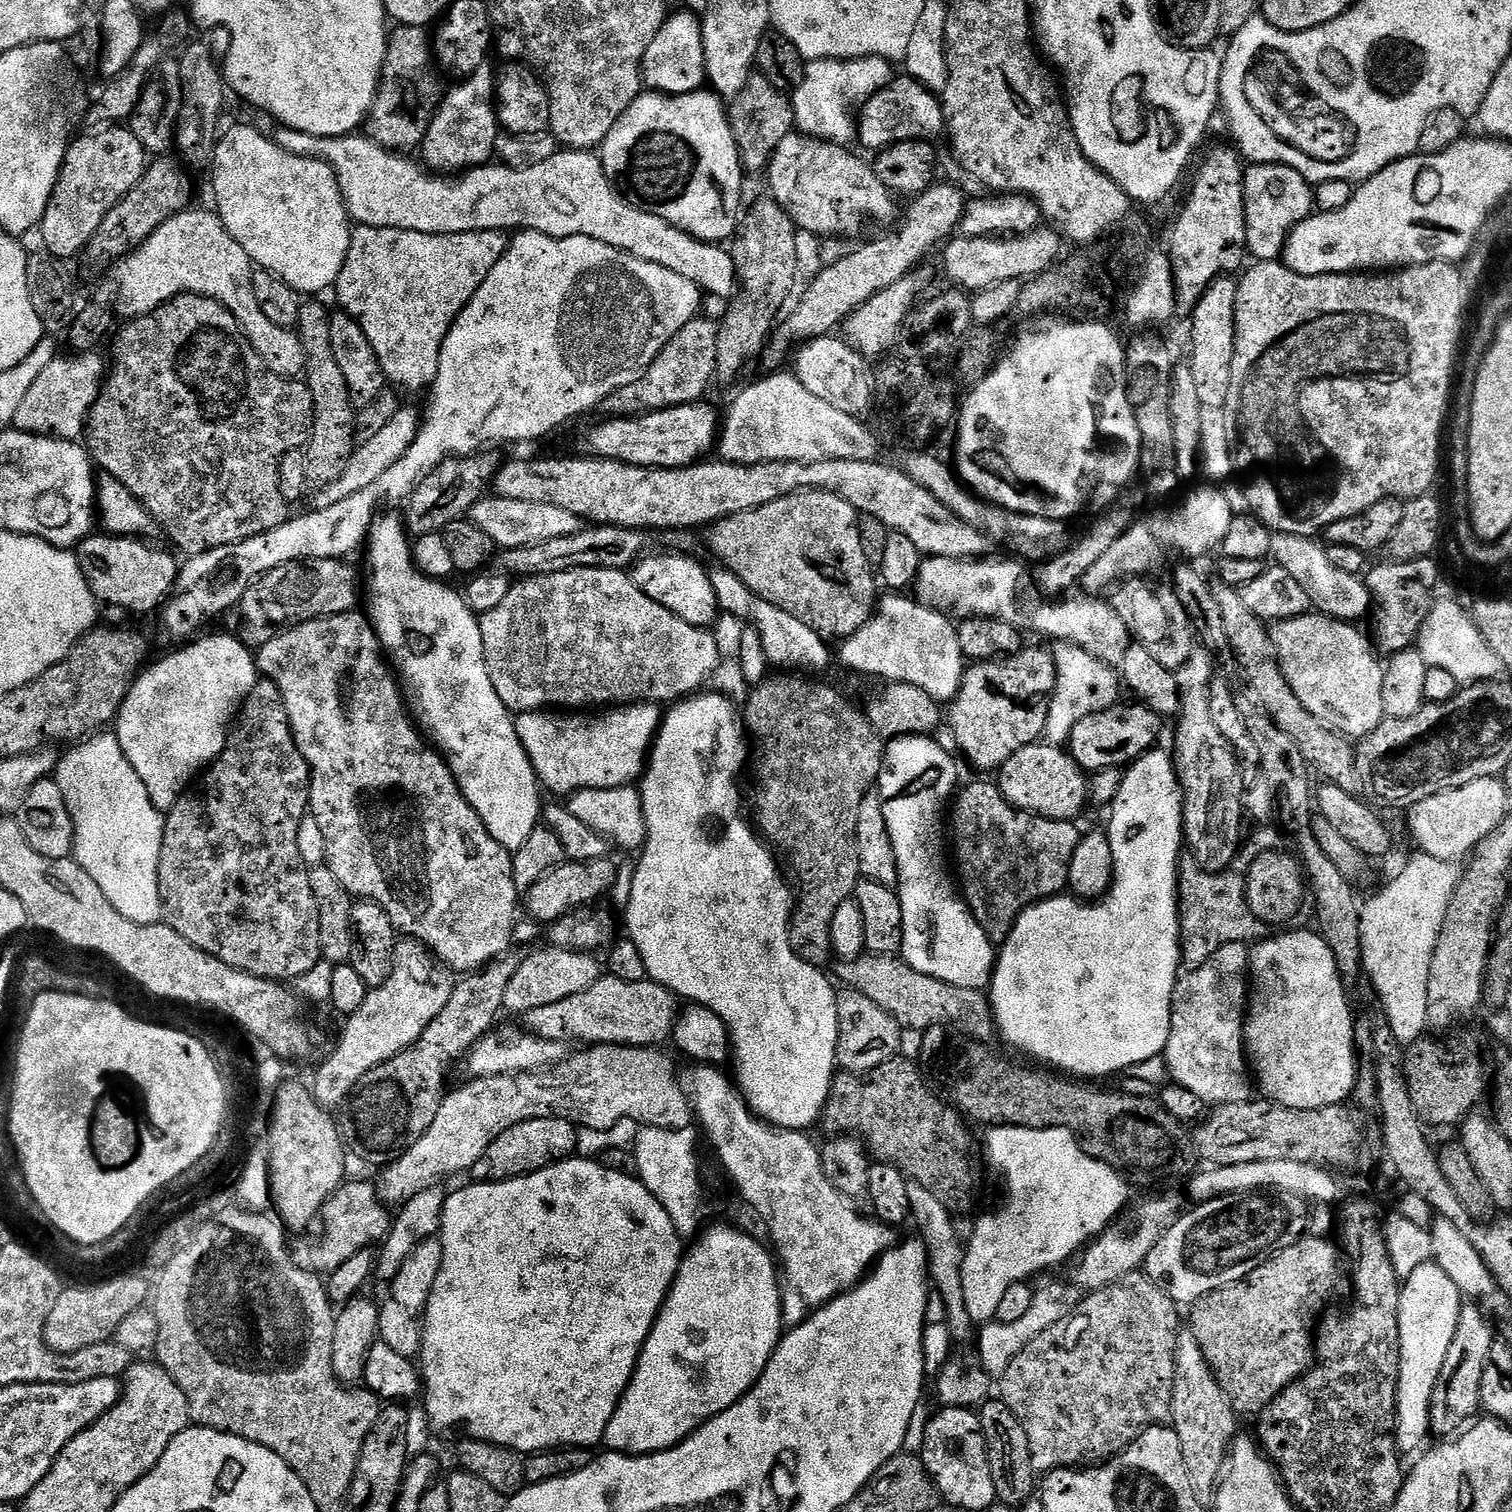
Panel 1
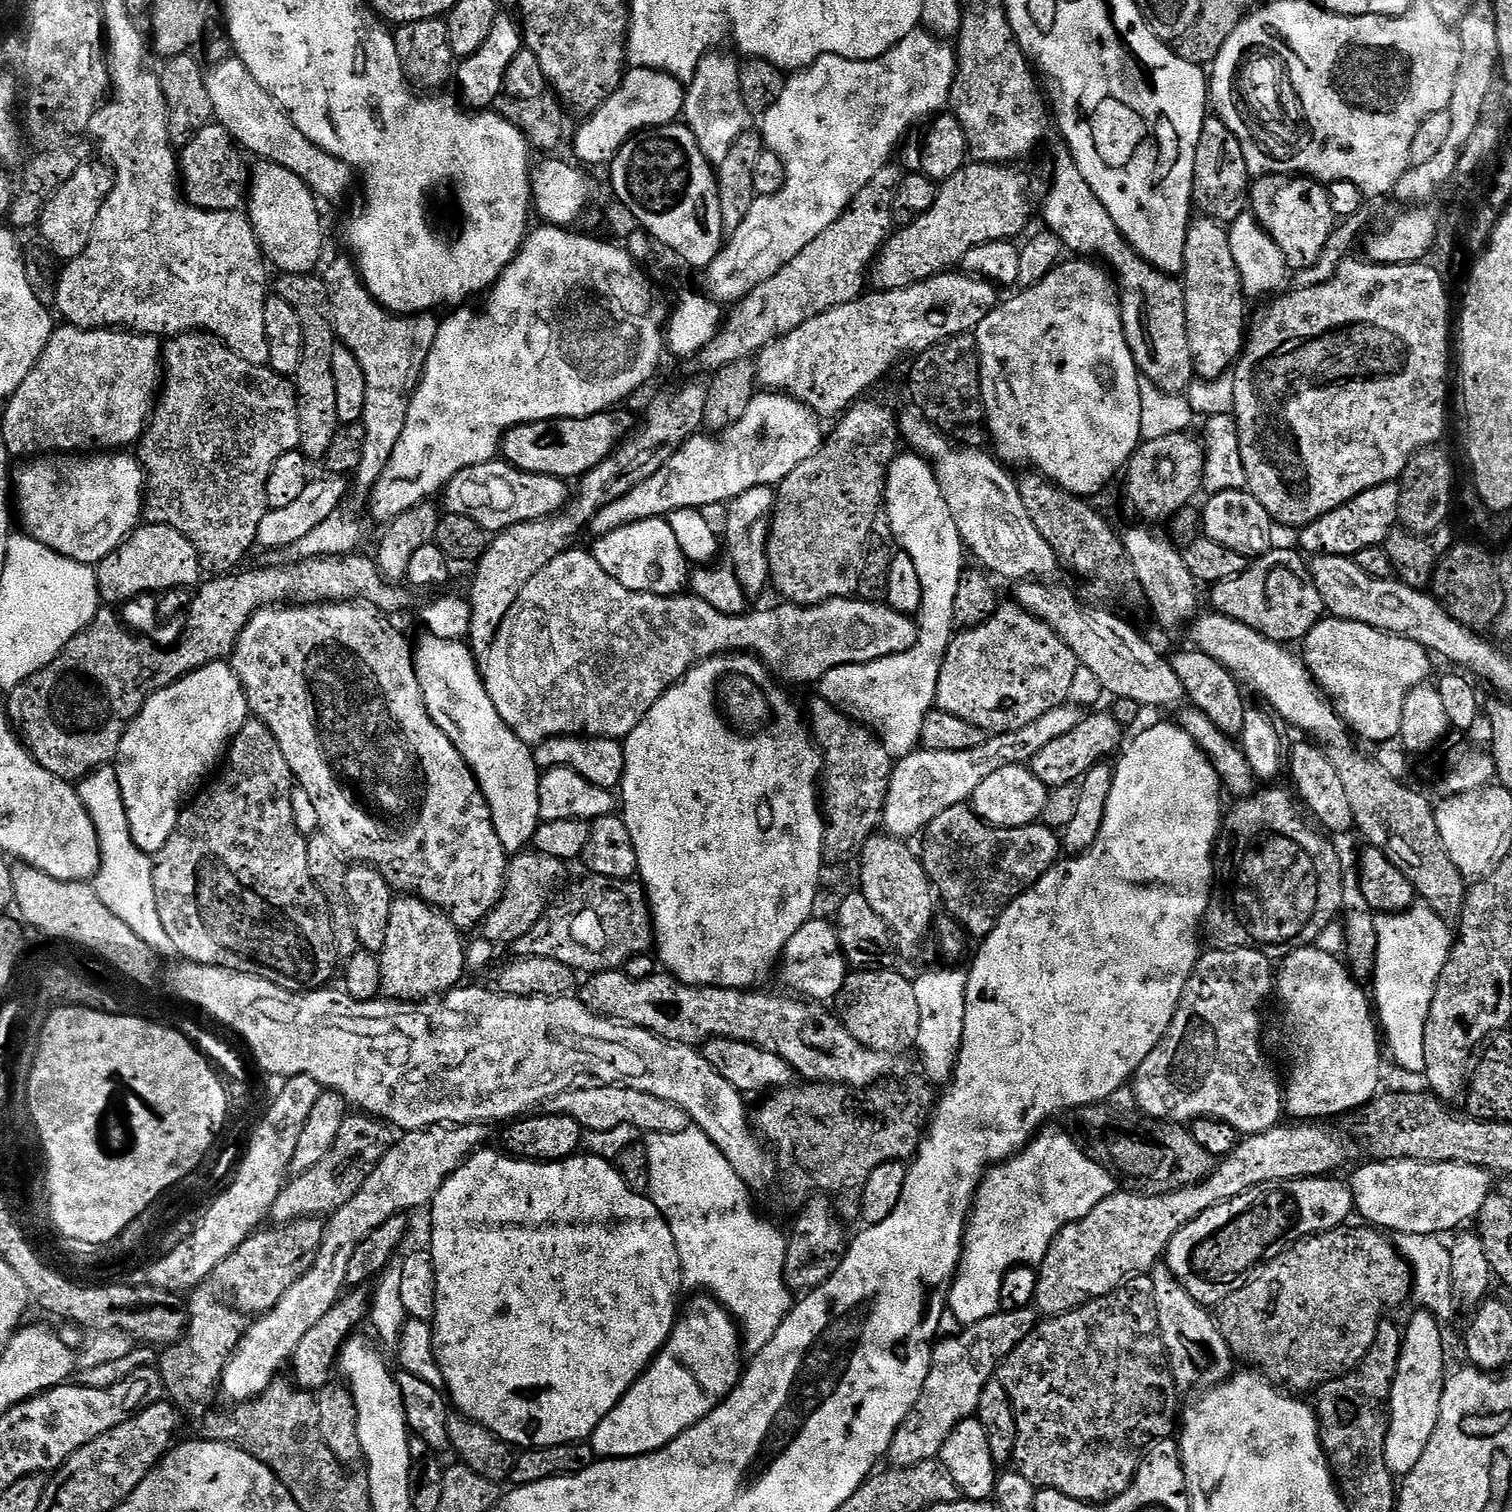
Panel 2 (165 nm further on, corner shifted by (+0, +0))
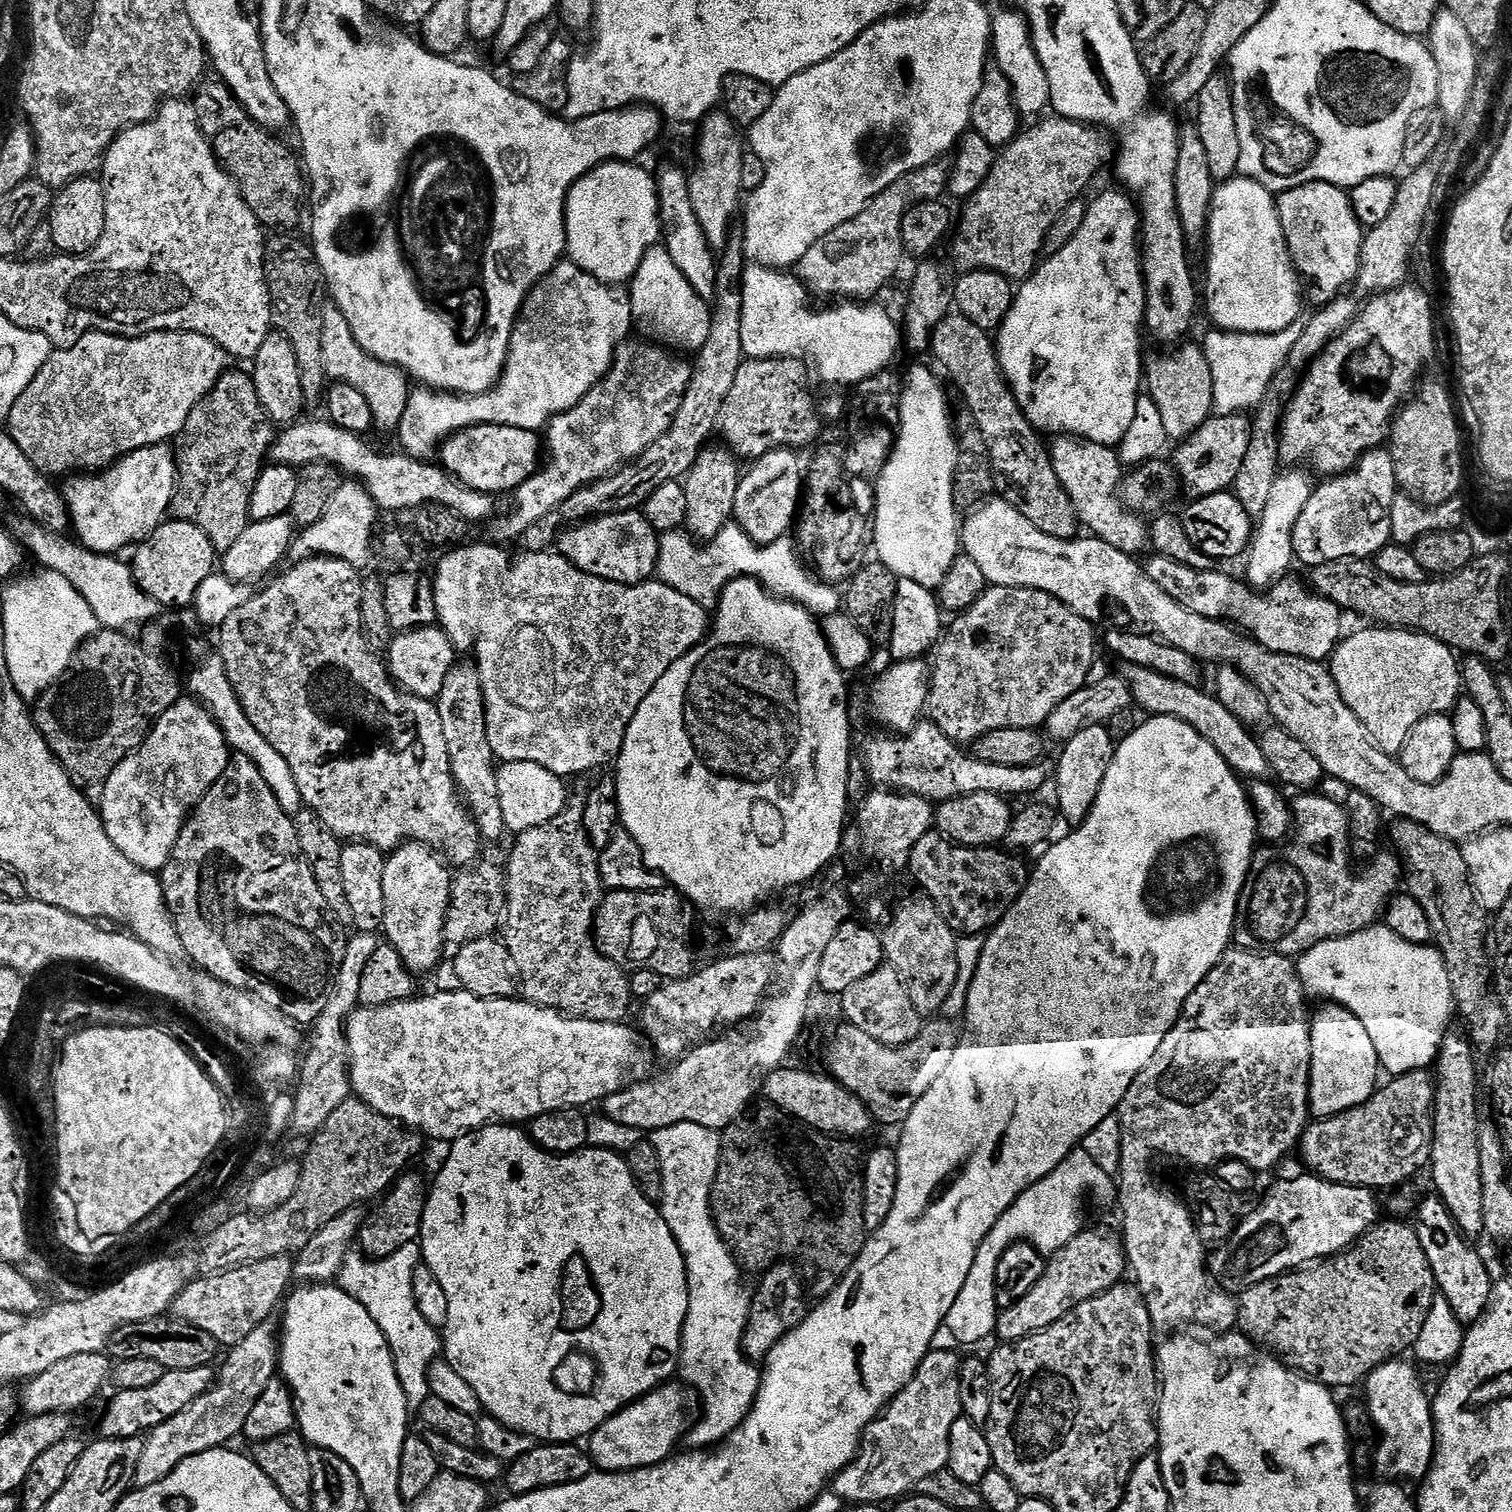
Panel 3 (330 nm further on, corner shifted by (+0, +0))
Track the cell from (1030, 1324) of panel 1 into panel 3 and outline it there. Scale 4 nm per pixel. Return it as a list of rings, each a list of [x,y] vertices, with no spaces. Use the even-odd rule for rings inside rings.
[[[955,1351],[929,1352],[928,1357],[918,1366],[914,1378],[910,1378],[908,1385],[870,1422],[860,1439],[860,1451],[831,1481],[831,1491],[835,1492],[841,1501],[849,1505],[880,1504],[885,1502],[884,1500],[892,1502],[911,1493],[916,1484],[922,1482],[922,1478],[930,1478],[930,1474],[947,1469],[950,1458],[950,1426],[954,1426],[954,1422],[962,1416],[956,1357],[958,1356]]]

